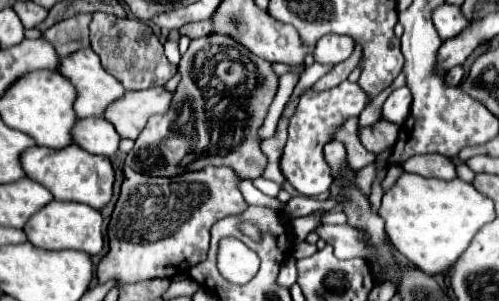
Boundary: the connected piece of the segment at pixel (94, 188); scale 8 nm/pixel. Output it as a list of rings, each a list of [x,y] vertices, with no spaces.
[[[77,144],[65,146],[65,150],[33,146],[33,150],[25,150],[25,154],[21,156],[21,164],[25,166],[25,174],[29,174],[31,180],[47,186],[55,200],[81,202],[95,210],[101,210],[113,196],[115,172],[109,158],[89,154]]]

